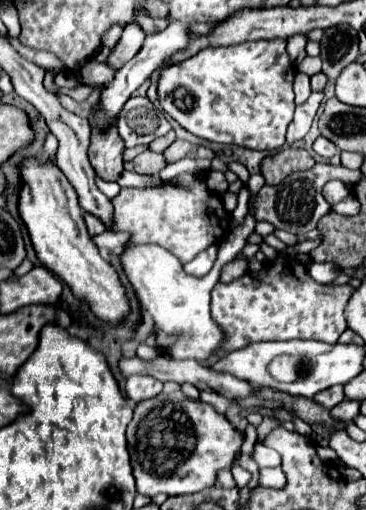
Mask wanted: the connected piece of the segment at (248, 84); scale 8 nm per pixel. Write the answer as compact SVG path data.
M285 39L271 41L245 41L229 47L207 47L197 55L169 67L159 79L159 103L181 127L189 133L215 141L235 143L239 147L257 151L275 151L285 143L285 131L293 121L293 77L295 67L285 51Z

